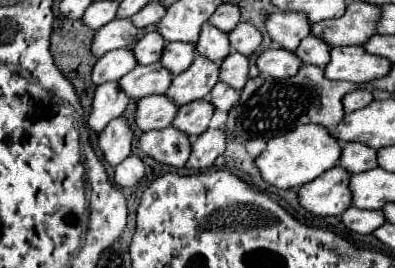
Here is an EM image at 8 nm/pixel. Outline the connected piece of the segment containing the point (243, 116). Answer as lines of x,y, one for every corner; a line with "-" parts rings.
304,64
296,76
288,80
278,80
272,76
256,76
250,78
248,84
242,88
240,104
230,110
228,118
228,130
230,134
242,138
242,140
254,140
254,138
276,138
294,126
316,122
322,126
328,126
330,130
344,118
344,106
342,98
348,92
366,88
364,84
352,84
352,82
332,82
324,76
324,72
318,66

